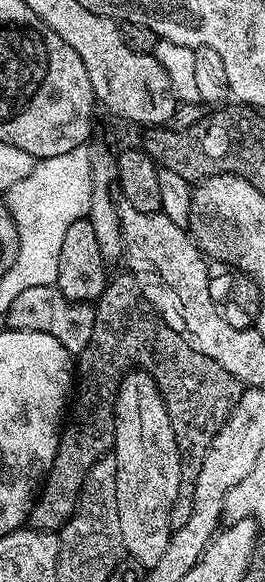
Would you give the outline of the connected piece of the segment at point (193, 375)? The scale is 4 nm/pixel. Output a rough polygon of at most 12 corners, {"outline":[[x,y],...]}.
{"outline":[[131,273],[94,304],[74,407],[29,508],[57,532],[113,446],[116,389],[141,367],[196,480],[246,390],[190,349]]}

